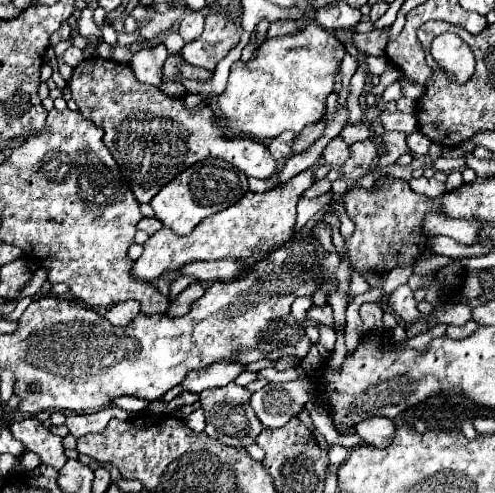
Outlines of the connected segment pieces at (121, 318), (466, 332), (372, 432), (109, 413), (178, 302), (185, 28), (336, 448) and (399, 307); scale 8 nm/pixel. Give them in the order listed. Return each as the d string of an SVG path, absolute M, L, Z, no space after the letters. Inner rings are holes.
M127 301L127 303L119 303L113 305L111 309L105 311L105 319L117 327L125 327L129 325L135 317L139 315L139 305L137 301Z
M469 321L463 326L447 326L446 335L455 340L465 339L474 333L477 328L478 325L475 321Z
M369 417L361 423L357 423L353 429L365 443L375 445L375 447L389 445L389 441L393 441L393 433L395 433L395 425L387 417Z
M105 407L105 409L101 409L101 411L97 411L97 413L89 413L89 415L85 415L85 413L71 413L69 417L67 417L67 427L69 427L69 431L71 431L71 435L75 437L75 433L79 435L79 433L95 433L95 431L99 431L99 429L105 429L107 427L107 423L109 423L109 419L111 417L115 417L117 415L117 411L121 413L121 409L115 409L115 407Z
M191 283L185 291L181 291L173 301L171 301L171 307L167 311L169 317L183 317L185 313L191 311L191 305L205 293L203 285L201 283Z
M187 11L185 17L179 23L181 39L185 43L191 43L191 41L199 39L201 33L203 33L203 21L205 21L205 15L201 11Z
M334 444L328 451L328 458L331 465L342 464L348 456L348 450L342 445Z
M407 285L397 287L397 289L391 293L391 309L393 309L393 313L395 313L401 321L405 321L407 325L415 323L415 321L421 317L419 309L417 309L417 301L415 301L415 297L413 297L413 291L411 291Z

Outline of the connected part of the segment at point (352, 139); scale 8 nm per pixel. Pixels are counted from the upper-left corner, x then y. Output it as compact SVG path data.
M355 123L355 125L345 125L343 131L339 133L339 137L345 141L345 143L357 143L357 141L363 141L367 137L371 137L371 131L365 123Z

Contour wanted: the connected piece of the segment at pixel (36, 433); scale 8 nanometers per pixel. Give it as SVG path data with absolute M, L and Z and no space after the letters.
M29 417L23 421L15 421L11 425L11 433L15 439L23 441L23 445L37 453L41 457L41 463L51 465L55 469L61 469L65 465L65 455L63 455L63 439L53 435L39 419Z

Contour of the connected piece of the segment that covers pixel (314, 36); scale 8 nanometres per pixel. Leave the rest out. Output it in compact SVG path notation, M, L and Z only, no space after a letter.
M307 25L303 31L299 31L293 37L277 37L267 39L257 49L257 59L251 59L247 63L237 61L231 67L229 81L225 87L225 93L219 95L219 109L227 119L227 127L245 133L245 137L257 137L257 139L273 139L283 131L301 133L305 125L319 123L325 117L327 109L327 97L335 91L335 73L345 57L343 43L329 31L321 29L319 25Z

